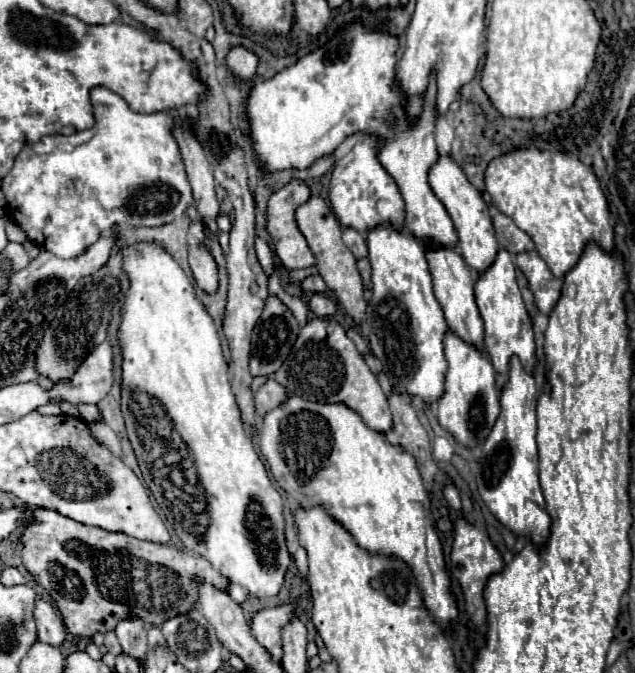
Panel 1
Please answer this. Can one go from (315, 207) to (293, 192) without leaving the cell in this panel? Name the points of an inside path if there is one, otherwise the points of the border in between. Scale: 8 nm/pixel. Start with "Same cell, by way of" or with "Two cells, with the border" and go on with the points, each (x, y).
Two cells, with the border (313, 193), (308, 202), (302, 204), (296, 210), (295, 217), (300, 232), (306, 238), (308, 246), (315, 256), (315, 266)

